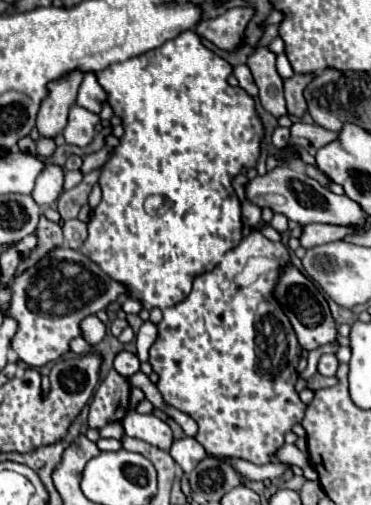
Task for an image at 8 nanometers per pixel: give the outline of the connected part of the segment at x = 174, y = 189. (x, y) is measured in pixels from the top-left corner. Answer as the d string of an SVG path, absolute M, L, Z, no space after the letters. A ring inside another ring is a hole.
M192 30L150 52L96 72L100 86L108 94L108 104L122 120L126 132L102 166L102 200L88 222L88 238L82 244L82 252L110 278L126 284L130 294L148 310L168 308L186 300L194 278L214 268L242 240L240 200L232 188L232 178L244 166L256 166L264 140L264 124L256 112L254 98L240 86L234 88L228 84L226 78L230 74L232 66L208 50ZM152 194L168 198L172 202L170 212L162 216L146 214L144 200Z

